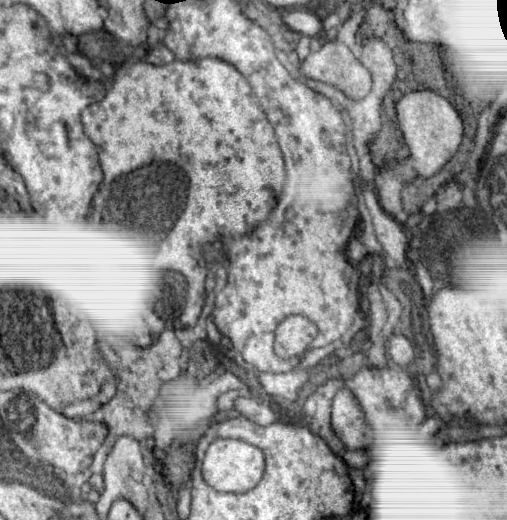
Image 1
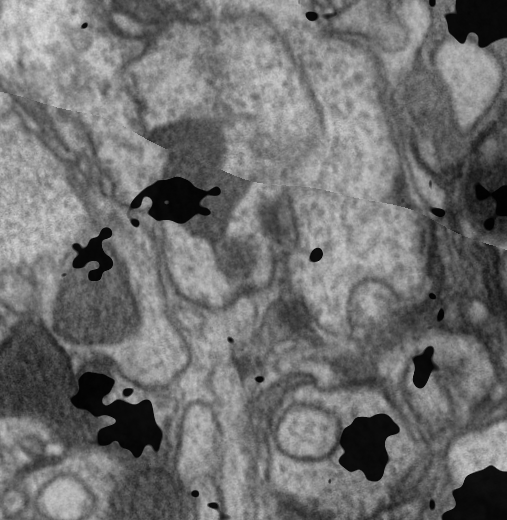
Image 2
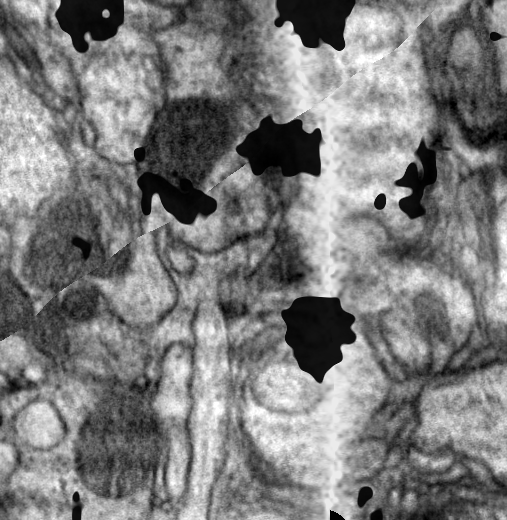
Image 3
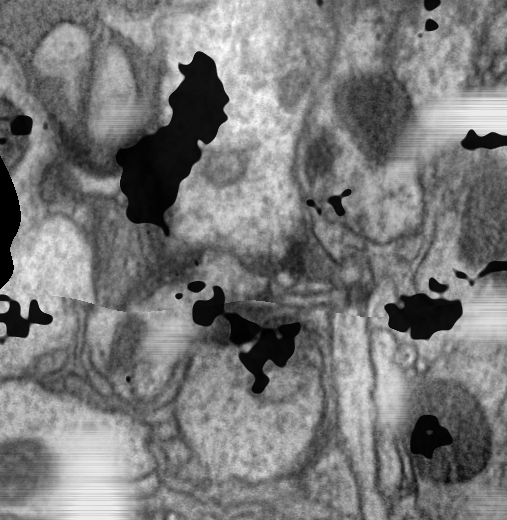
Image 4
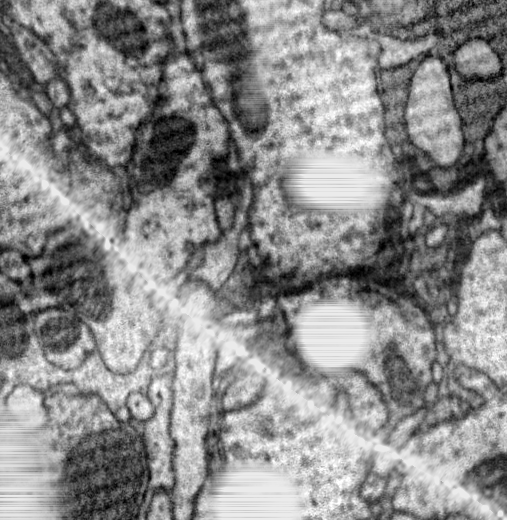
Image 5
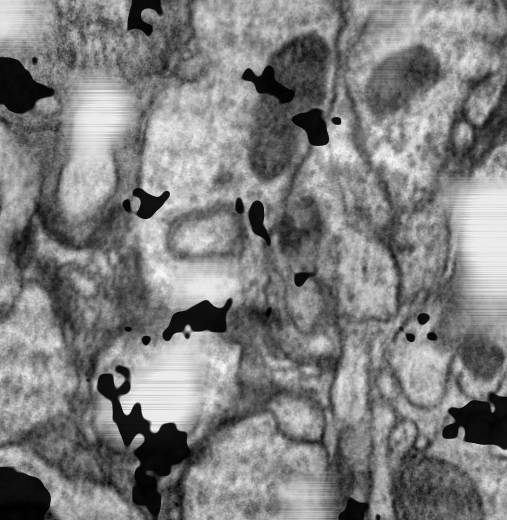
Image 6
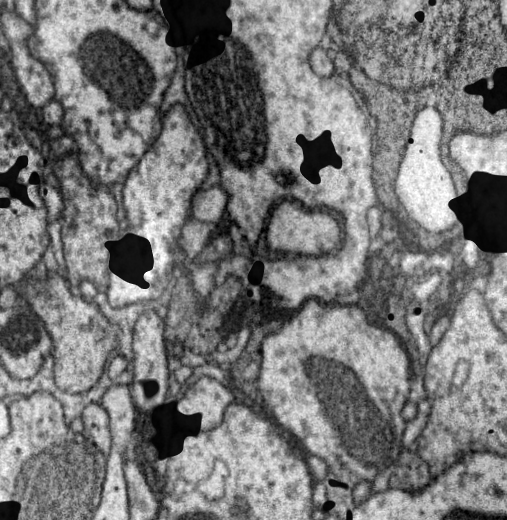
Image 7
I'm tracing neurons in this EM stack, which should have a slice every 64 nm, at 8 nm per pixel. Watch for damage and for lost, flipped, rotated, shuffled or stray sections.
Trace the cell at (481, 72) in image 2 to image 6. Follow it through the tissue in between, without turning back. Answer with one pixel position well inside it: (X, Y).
(46, 104)

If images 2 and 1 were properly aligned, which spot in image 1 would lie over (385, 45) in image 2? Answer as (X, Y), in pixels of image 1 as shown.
(348, 92)

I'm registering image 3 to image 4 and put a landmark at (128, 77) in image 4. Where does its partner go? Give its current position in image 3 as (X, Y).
(453, 51)

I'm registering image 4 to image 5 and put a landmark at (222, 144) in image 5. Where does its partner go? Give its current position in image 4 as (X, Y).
(322, 115)

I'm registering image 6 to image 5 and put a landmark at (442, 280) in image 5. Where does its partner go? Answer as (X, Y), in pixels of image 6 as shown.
(81, 330)

